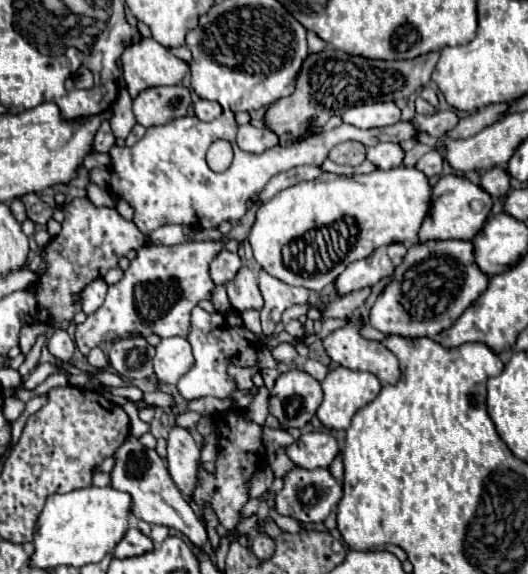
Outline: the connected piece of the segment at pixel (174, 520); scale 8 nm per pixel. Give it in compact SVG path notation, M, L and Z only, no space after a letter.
M130 436L118 450L116 450L116 466L112 470L112 486L116 490L128 492L132 496L132 514L148 524L162 524L168 528L176 528L184 536L188 536L196 546L202 546L208 536L206 528L190 508L190 504L182 498L178 486L170 478L170 472L164 460L156 454L156 450L146 450L134 436Z

